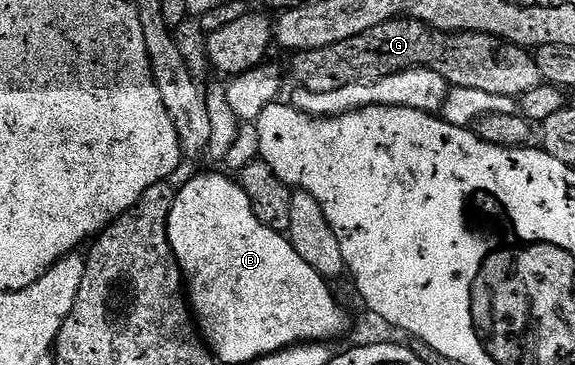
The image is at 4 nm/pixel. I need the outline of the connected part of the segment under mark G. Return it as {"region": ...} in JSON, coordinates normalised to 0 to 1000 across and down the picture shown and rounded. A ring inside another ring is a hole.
{"region":[[[689,47],[663,68],[649,68],[649,79],[621,90],[621,101],[602,107],[586,123],[518,142],[508,159],[513,162],[506,173],[508,211],[522,227],[527,249],[541,249],[546,260],[579,255],[586,244],[600,244],[600,233],[659,227],[670,211],[683,211],[701,195],[720,195],[725,184],[743,184],[758,195],[784,238],[837,244],[843,255],[890,266],[904,266],[948,227],[925,142],[901,118],[885,118],[864,96],[840,96],[835,85],[763,85],[758,74],[736,63],[727,47],[701,49]]]}

